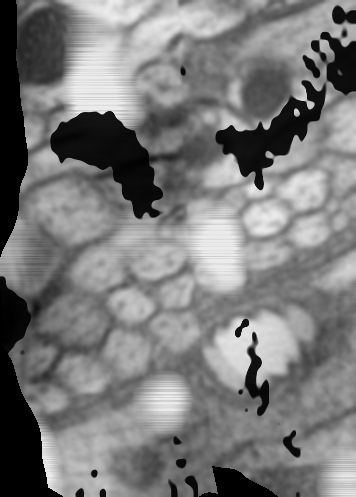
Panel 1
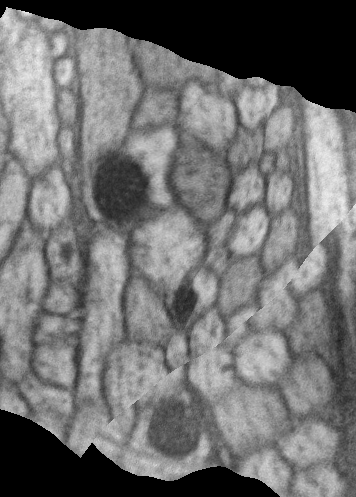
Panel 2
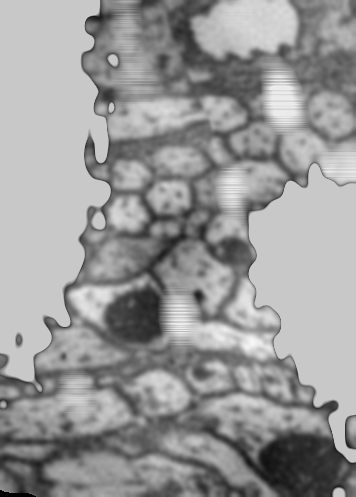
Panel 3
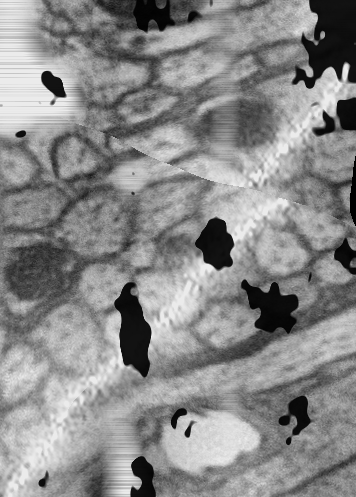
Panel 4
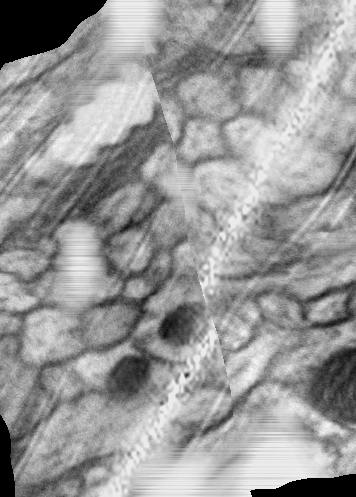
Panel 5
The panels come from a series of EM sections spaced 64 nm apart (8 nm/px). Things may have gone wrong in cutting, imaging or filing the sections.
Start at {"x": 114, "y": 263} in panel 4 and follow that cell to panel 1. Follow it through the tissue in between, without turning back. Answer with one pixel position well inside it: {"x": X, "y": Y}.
{"x": 101, "y": 268}

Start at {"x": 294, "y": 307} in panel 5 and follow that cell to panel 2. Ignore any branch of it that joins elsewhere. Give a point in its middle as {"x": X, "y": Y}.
{"x": 54, "y": 325}

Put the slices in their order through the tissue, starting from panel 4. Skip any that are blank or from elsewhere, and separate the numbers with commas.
4, 2, 3, 1, 5

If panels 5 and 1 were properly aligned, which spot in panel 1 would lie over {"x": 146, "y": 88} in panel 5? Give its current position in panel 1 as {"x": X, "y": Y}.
{"x": 234, "y": 350}

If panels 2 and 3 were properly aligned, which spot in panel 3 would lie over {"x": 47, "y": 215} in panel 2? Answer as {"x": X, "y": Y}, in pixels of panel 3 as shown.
{"x": 168, "y": 397}

